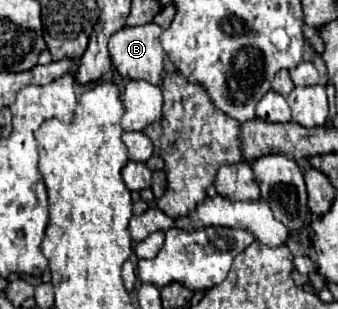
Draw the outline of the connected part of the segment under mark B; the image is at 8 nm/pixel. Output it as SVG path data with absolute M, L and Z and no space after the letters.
M143 24L143 26L125 26L119 32L115 32L109 40L109 54L113 60L113 66L119 70L121 76L127 76L131 80L147 80L149 84L161 84L163 78L163 48L159 44L161 28L157 24Z

